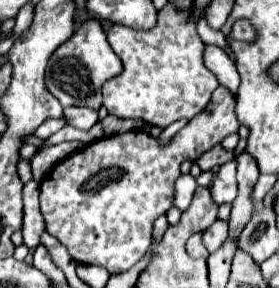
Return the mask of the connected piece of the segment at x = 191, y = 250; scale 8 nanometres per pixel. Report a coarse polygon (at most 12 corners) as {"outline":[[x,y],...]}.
{"outline":[[201,233],[187,241],[187,253],[195,259],[207,257]]}

